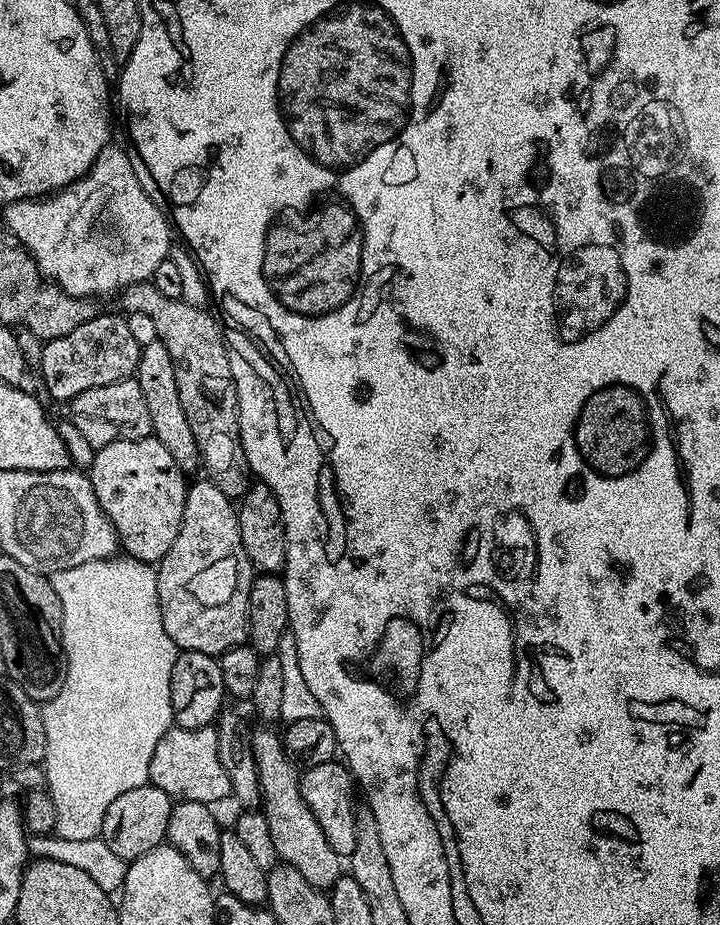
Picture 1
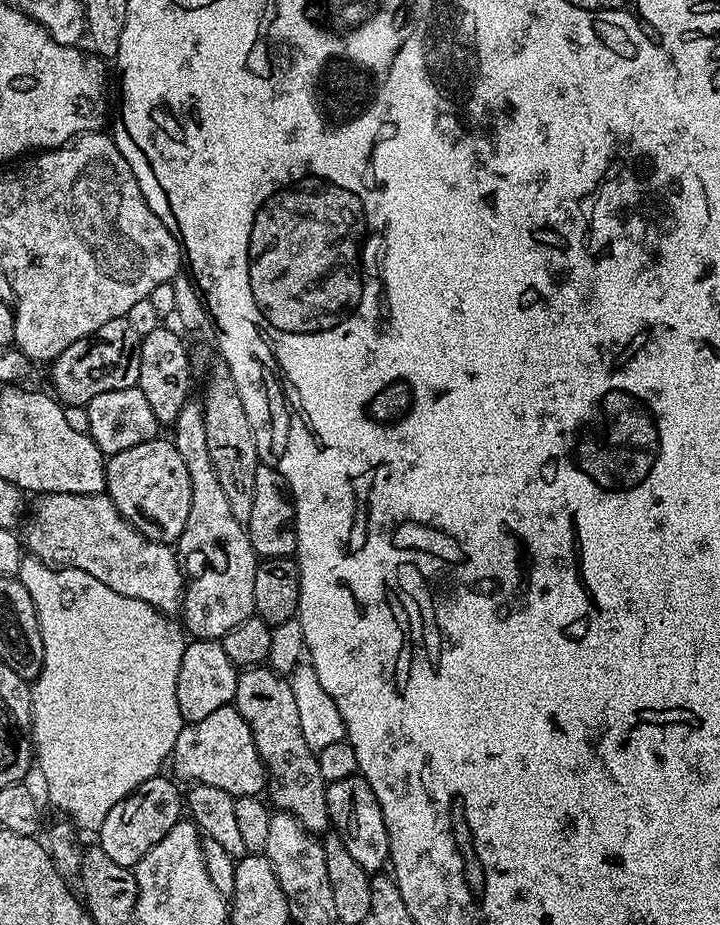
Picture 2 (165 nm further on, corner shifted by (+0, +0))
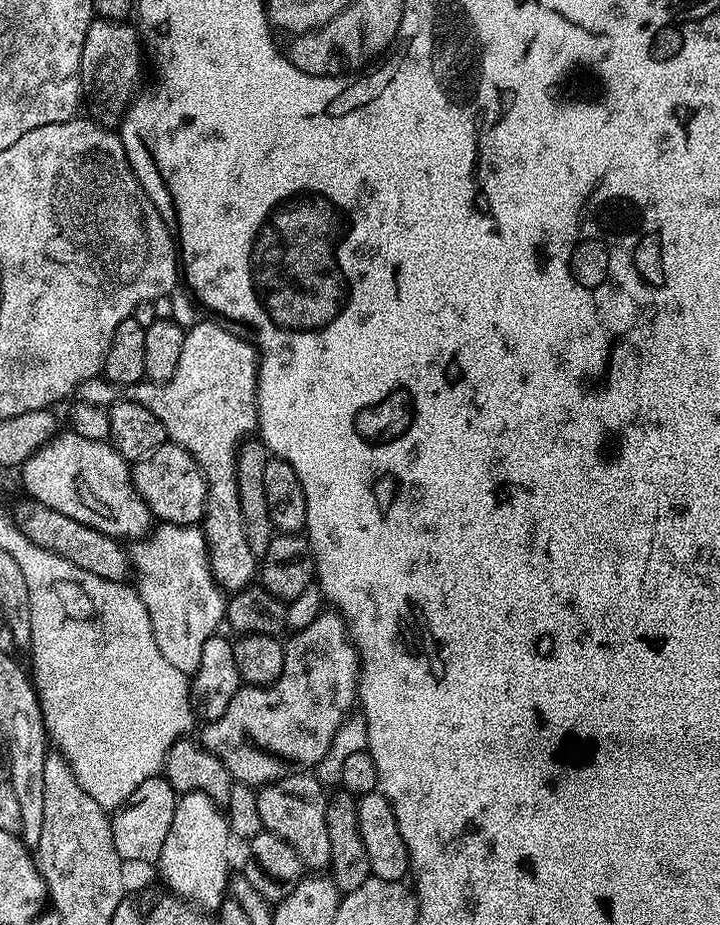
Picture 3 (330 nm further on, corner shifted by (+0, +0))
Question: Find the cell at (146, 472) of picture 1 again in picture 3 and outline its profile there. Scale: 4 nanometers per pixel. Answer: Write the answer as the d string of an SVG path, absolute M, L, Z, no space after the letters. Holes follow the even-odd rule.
M165 442L154 454L135 461L131 465L132 481L148 509L157 521L166 524L199 525L204 519L206 506L206 482L202 470L185 448Z

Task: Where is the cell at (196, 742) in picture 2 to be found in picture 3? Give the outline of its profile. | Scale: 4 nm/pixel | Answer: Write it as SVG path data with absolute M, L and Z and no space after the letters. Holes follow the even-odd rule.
M325 610L310 626L295 629L284 644L284 673L273 684L244 684L230 698L230 706L222 718L203 725L199 743L230 770L233 781L263 786L287 776L308 774L322 762L334 742L339 727L358 704L360 656L352 645L339 612Z

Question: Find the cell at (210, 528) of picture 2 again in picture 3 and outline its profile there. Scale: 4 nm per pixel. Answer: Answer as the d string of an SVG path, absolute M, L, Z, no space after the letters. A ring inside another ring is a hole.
M201 319L193 328L187 329L174 378L161 384L129 384L122 392L121 385L98 375L79 384L75 395L80 402L92 403L103 409L115 404L121 396L138 402L138 406L146 406L154 418L162 422L165 437L192 455L208 487L202 521L208 543L208 561L221 589L231 594L241 592L253 583L258 572L258 557L246 543L246 530L242 522L236 453L240 451L241 443L258 428L256 376L260 372L260 358L251 340L236 335L223 323L212 320Z

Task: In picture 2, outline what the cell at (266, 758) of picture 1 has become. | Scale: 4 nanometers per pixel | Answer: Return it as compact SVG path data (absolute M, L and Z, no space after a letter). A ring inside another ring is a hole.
M267 666L245 668L236 678L234 706L238 714L246 718L246 726L250 726L254 734L254 746L258 746L258 754L264 760L266 796L271 807L298 818L308 832L328 832L328 784L322 778L322 770L318 770L316 752L306 744L305 735L302 734L298 705L289 681Z

